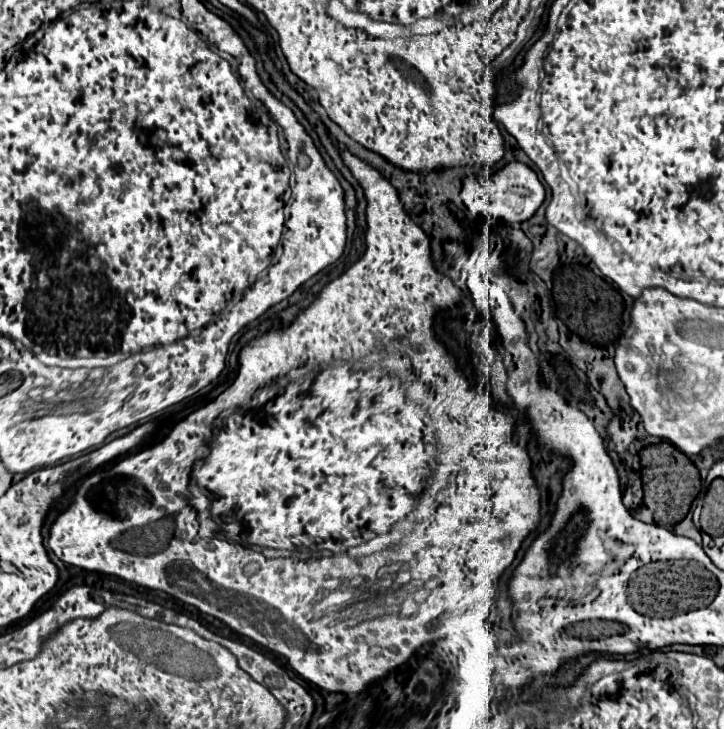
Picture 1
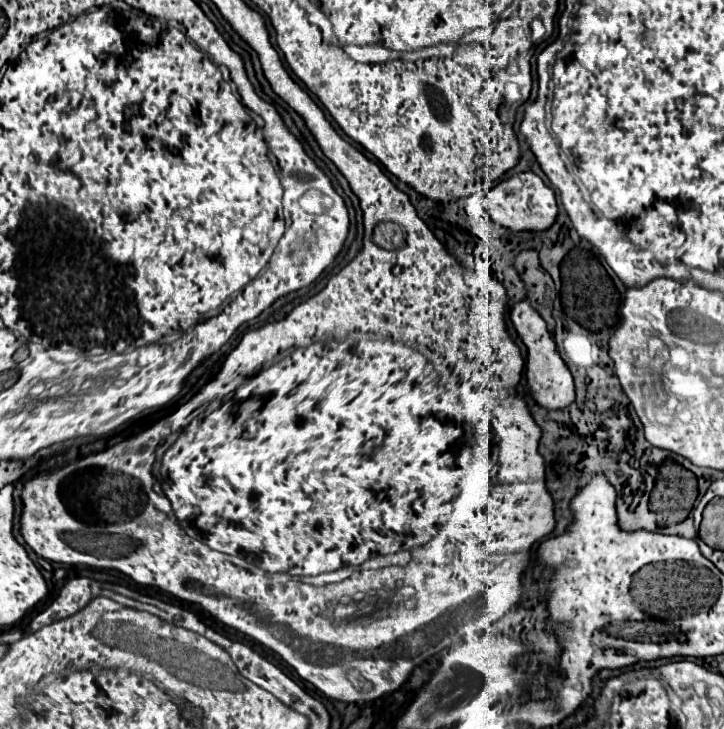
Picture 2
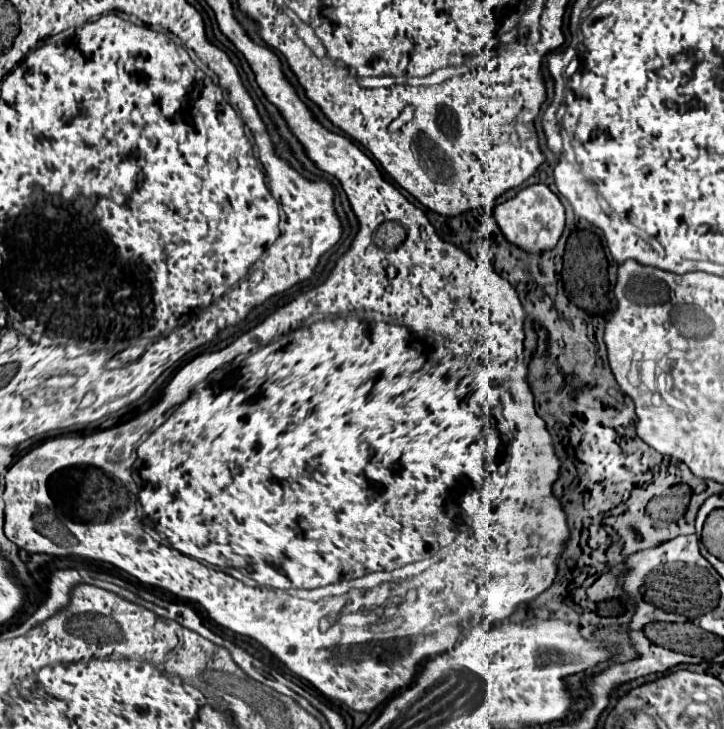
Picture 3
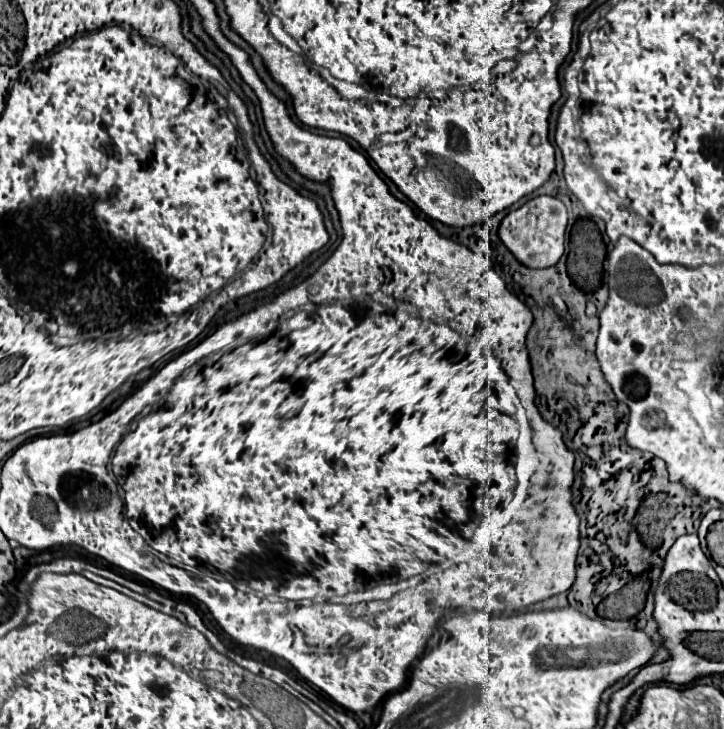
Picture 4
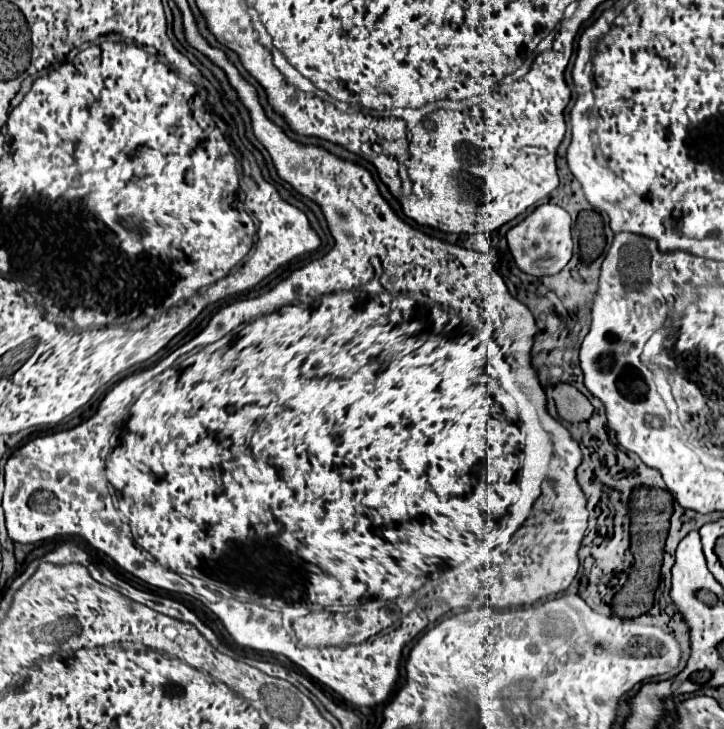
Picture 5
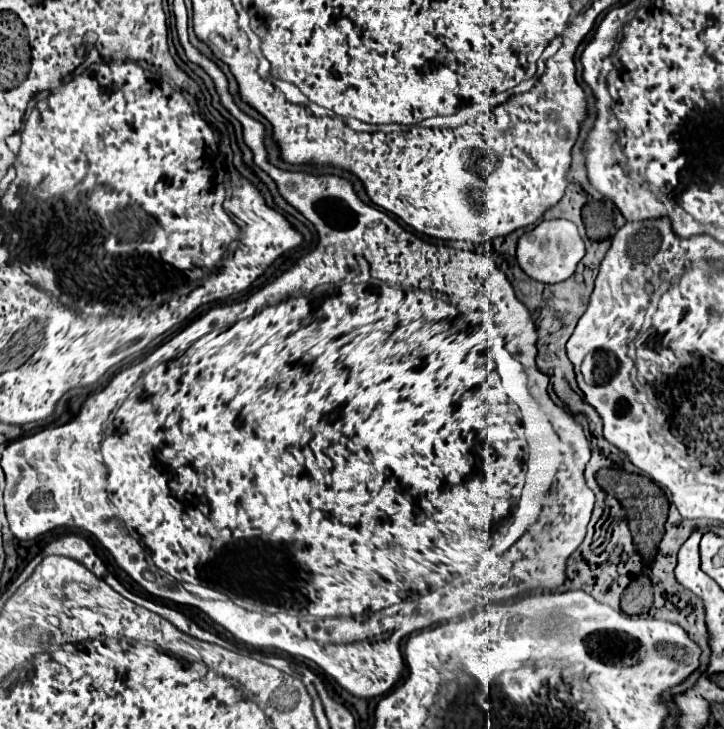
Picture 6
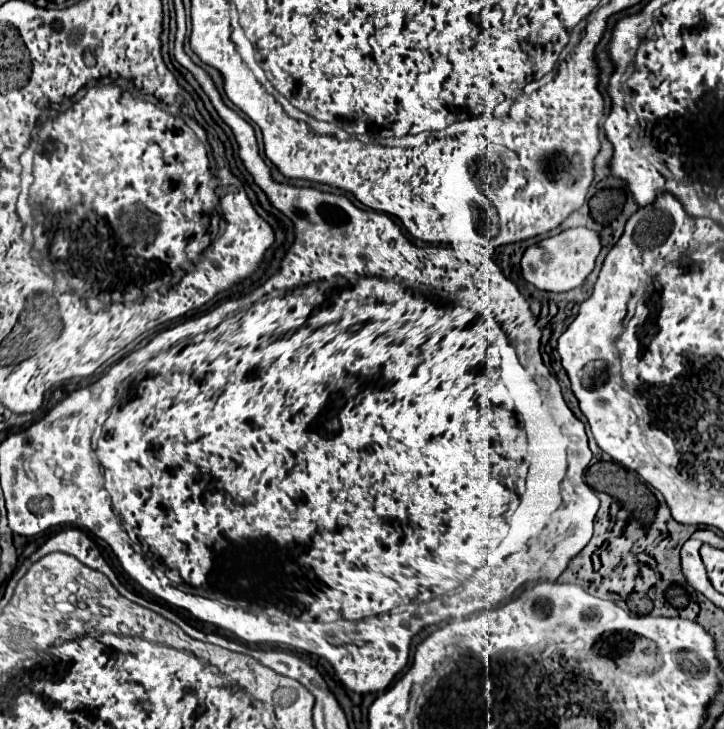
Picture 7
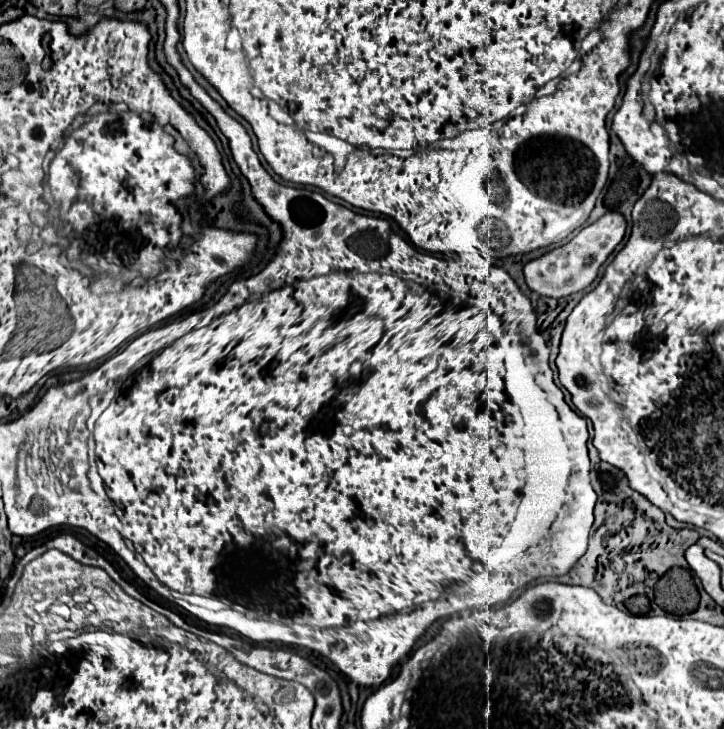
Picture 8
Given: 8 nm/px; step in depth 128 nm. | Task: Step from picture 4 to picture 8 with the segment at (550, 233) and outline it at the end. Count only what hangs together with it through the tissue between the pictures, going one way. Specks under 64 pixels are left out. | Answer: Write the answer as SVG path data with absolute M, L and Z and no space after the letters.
M614 210L606 212L600 220L580 230L566 246L560 246L536 260L530 260L524 266L528 288L538 292L540 296L550 296L550 298L562 298L562 296L588 288L598 276L600 266L614 252L614 248L622 242L624 234L626 234L626 218Z

